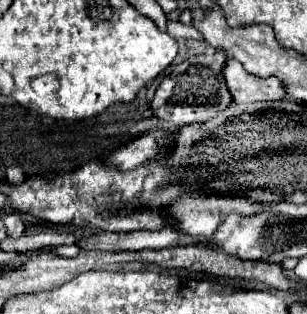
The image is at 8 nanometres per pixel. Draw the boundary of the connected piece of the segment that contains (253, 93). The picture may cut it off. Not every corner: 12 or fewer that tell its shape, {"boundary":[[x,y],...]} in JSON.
{"boundary":[[228,59],[224,77],[236,103],[282,101],[278,77],[250,75]]}

